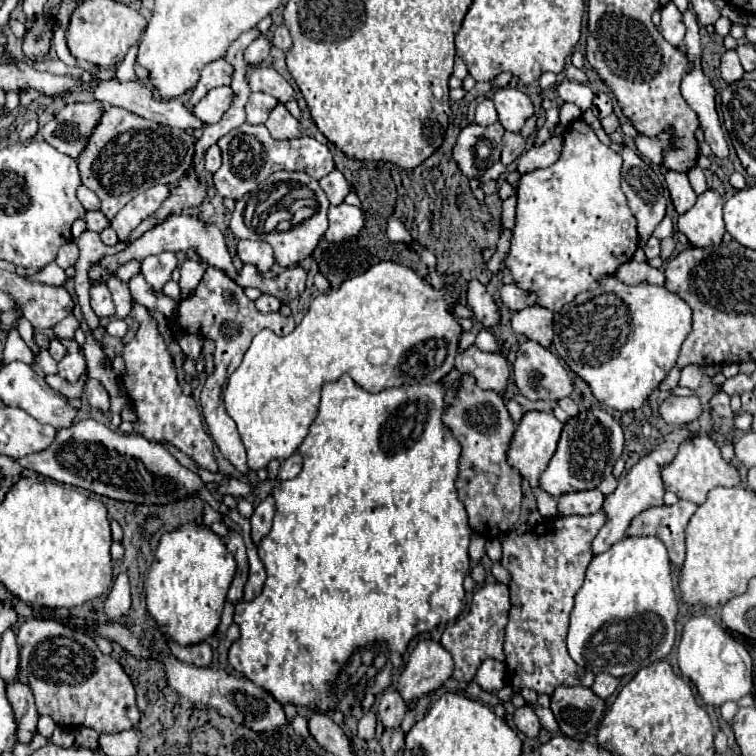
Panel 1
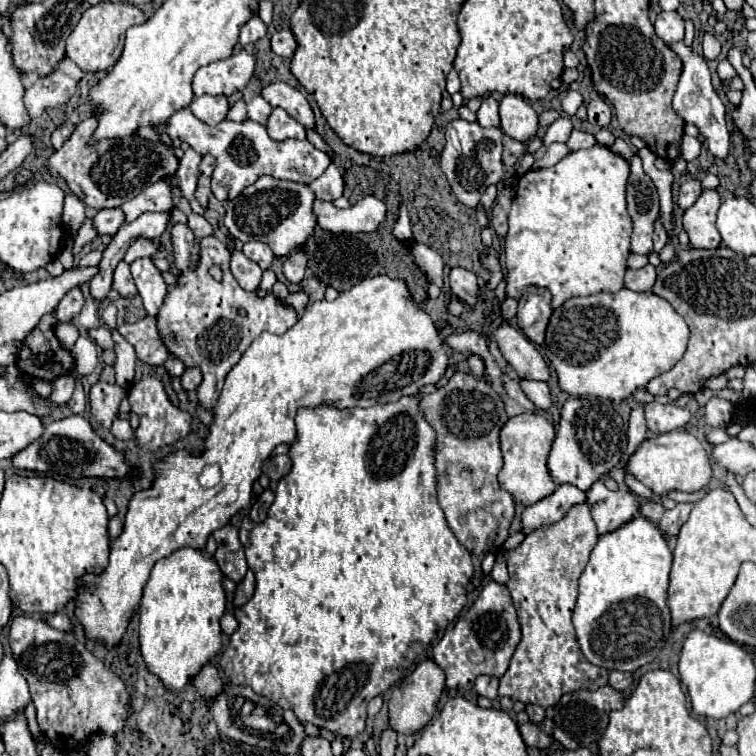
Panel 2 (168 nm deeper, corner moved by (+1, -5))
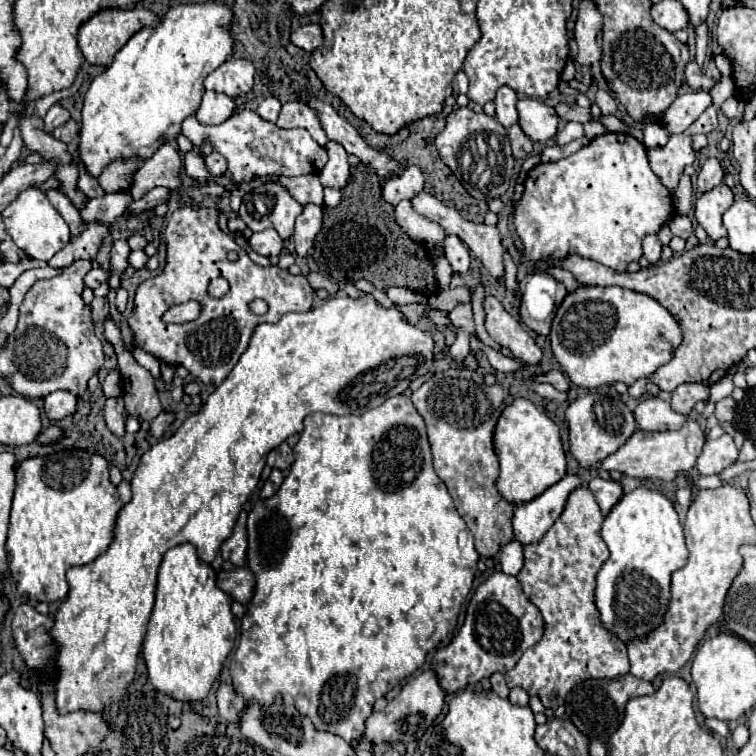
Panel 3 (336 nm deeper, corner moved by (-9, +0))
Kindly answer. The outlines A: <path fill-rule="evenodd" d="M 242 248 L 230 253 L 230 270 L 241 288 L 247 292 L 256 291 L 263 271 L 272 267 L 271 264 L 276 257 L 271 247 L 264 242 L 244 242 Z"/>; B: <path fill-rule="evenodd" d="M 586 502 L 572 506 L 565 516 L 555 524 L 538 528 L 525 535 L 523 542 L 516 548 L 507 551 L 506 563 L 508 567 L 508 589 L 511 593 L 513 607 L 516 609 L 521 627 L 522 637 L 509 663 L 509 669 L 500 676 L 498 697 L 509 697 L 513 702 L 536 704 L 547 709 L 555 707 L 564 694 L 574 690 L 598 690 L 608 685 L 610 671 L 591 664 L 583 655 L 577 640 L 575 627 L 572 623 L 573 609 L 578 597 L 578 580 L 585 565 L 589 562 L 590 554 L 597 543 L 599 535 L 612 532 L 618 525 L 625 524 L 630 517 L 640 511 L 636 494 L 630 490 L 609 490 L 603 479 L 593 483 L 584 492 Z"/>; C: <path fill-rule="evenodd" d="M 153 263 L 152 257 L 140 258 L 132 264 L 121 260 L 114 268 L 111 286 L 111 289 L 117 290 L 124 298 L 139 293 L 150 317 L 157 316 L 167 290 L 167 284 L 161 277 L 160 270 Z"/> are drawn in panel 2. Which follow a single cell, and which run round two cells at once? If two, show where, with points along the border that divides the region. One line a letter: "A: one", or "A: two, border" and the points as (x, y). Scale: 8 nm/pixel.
A: two, border (242, 250), (242, 253), (262, 271)
B: two, border (585, 503), (588, 505), (596, 530), (600, 534)
C: two, border (130, 264), (130, 274), (138, 292)

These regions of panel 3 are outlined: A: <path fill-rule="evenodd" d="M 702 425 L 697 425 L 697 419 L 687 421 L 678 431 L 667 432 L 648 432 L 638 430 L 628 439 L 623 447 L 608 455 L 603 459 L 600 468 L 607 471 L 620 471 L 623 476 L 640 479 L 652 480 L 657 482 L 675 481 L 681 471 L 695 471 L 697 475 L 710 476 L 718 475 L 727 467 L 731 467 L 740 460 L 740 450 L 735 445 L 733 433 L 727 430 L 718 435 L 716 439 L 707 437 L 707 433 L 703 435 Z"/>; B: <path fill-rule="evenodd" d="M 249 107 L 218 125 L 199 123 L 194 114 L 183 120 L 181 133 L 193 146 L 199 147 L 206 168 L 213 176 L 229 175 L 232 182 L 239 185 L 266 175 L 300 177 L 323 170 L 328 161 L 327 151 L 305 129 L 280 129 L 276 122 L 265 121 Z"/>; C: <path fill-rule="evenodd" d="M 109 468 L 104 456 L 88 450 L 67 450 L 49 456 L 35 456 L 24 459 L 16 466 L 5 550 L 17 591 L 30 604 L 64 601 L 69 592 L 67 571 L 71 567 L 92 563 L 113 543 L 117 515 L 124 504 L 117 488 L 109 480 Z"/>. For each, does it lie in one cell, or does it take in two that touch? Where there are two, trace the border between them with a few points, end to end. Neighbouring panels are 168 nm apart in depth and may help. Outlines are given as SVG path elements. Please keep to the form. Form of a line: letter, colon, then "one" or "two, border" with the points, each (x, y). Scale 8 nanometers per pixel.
A: two, border (707, 437), (695, 463), (695, 470)
B: two, border (204, 156), (212, 151), (218, 152), (226, 160), (227, 174)
C: one

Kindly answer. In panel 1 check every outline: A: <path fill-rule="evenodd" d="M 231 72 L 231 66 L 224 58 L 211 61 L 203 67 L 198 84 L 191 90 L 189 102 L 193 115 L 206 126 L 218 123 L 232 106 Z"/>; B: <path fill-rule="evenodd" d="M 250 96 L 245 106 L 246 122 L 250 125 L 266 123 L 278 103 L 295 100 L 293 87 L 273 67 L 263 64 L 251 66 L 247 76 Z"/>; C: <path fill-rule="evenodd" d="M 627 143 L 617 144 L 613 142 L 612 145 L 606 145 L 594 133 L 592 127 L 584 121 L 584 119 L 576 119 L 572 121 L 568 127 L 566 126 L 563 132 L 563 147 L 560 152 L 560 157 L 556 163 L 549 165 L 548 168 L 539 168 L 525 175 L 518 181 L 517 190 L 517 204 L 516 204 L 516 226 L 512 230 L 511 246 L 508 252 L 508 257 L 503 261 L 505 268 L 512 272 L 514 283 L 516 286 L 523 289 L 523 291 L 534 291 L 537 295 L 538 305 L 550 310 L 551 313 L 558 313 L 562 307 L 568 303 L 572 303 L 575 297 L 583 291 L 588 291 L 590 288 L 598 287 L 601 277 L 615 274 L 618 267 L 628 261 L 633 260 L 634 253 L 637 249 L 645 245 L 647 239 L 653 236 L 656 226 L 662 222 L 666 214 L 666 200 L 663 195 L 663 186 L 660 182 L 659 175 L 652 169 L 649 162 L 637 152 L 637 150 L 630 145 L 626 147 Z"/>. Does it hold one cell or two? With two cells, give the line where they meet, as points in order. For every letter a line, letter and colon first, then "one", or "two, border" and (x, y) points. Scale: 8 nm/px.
A: two, border (228, 86), (215, 86), (193, 108)
B: two, border (251, 92), (267, 92), (278, 102)
C: two, border (608, 146), (622, 159), (620, 188), (636, 219), (640, 246)

